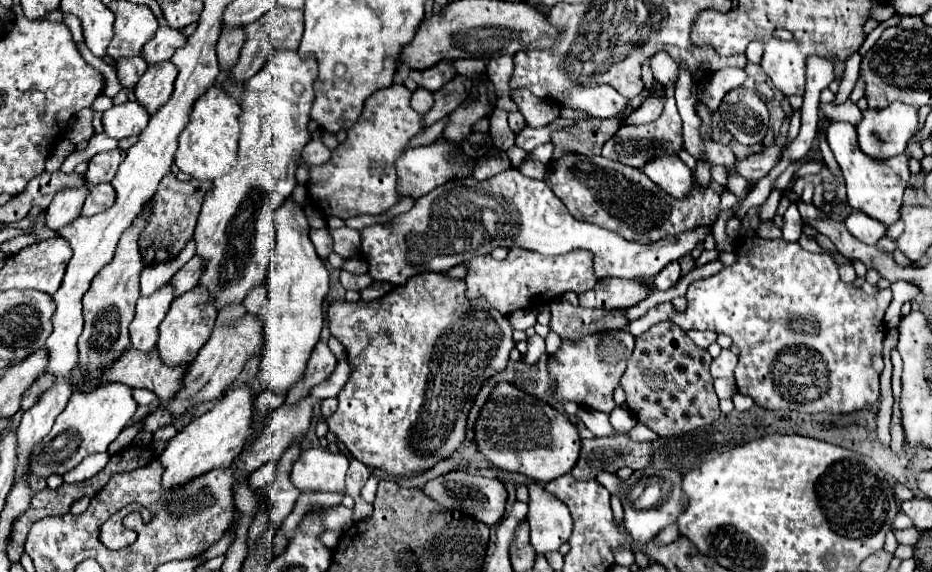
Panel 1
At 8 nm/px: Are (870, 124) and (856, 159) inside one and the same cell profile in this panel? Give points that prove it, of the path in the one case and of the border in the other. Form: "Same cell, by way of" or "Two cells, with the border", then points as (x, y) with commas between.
Two cells, with the border (856, 125), (858, 146), (867, 155), (874, 158), (888, 159), (889, 157), (902, 155), (906, 150)

